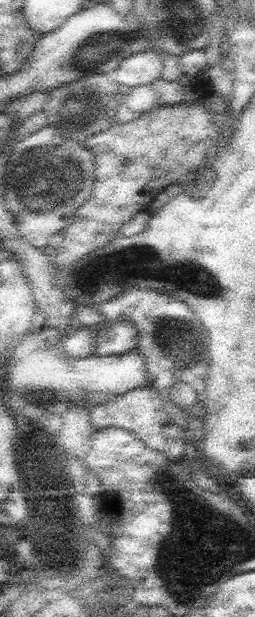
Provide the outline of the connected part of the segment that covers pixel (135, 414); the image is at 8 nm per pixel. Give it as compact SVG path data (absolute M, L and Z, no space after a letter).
M147 383L145 387L139 387L135 391L127 391L125 395L115 397L111 403L99 403L91 409L91 427L95 431L103 431L107 427L119 427L131 431L147 449L161 451L167 459L177 461L179 457L185 457L187 447L191 445L191 439L167 417L165 401L159 395L159 391L153 387L153 383Z

